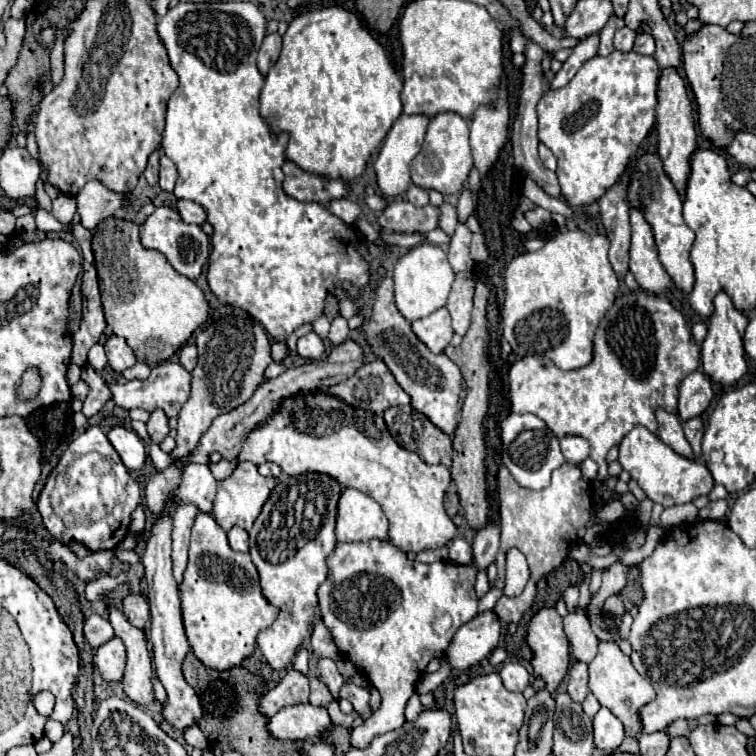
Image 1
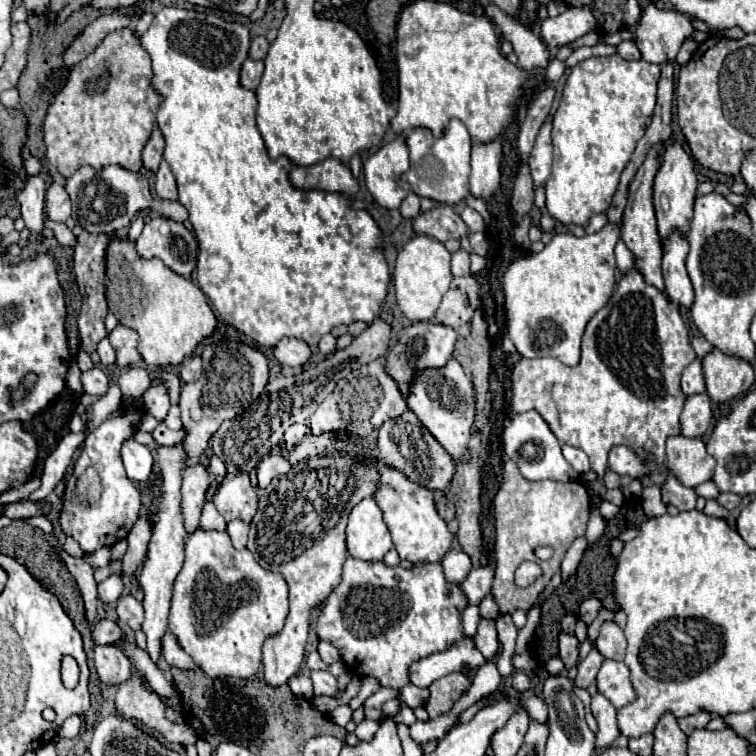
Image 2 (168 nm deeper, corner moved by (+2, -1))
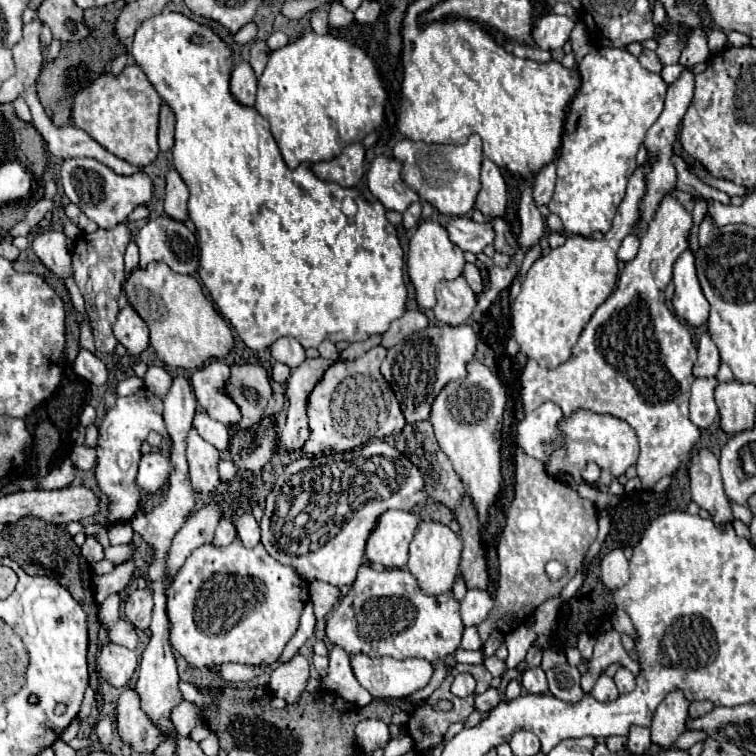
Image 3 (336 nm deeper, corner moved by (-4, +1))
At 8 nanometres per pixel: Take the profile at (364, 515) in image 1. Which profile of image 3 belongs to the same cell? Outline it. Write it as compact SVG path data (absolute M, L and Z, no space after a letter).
M390 509L376 519L374 531L366 541L366 561L384 567L406 567L408 545L416 531L418 515L412 511Z

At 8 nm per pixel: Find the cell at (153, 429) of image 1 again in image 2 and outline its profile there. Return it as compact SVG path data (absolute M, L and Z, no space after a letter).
M152 385L146 389L146 393L142 395L144 399L144 407L146 411L156 417L156 419L164 419L168 409L170 409L170 401L168 401L168 391L164 385Z

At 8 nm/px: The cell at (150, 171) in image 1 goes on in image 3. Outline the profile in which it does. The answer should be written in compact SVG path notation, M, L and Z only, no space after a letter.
M168 105L160 109L160 127L158 127L158 147L162 153L170 151L174 145L174 113Z

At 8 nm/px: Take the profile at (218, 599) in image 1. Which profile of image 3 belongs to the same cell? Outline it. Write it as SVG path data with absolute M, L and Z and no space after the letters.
M238 537L226 547L216 547L214 543L200 545L192 551L168 587L168 619L172 625L170 645L190 665L200 669L220 663L272 667L280 661L286 643L294 637L308 597L308 583L300 581L292 567L280 565L272 559L262 545L246 549Z

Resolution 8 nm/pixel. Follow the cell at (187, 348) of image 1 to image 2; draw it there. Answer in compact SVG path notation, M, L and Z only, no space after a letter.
M194 355L194 357L190 357L190 359L186 359L182 363L182 367L180 367L180 379L184 383L194 383L194 381L198 381L200 375L202 375L202 359L198 355Z

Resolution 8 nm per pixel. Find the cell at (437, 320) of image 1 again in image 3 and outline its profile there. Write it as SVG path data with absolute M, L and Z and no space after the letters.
M430 325L388 349L380 371L392 385L408 423L428 419L432 397L436 397L448 381L466 375L466 363L472 359L476 346L477 335L470 325Z

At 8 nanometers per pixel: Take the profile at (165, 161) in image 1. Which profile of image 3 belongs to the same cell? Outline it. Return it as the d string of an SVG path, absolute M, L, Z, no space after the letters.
M170 169L166 173L166 197L164 197L164 211L176 219L184 221L188 217L186 211L188 205L188 187L184 185L182 177L178 175L176 169Z

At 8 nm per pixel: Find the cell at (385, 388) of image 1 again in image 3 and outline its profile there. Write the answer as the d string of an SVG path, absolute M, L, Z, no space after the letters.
M374 347L356 361L336 361L328 367L320 383L308 395L310 439L302 447L302 453L316 455L326 451L352 451L370 439L384 439L400 433L406 419L392 387L380 373L384 357L386 349Z

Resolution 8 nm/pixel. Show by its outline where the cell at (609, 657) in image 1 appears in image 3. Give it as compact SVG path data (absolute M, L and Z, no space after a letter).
M620 667L616 671L616 675L614 675L614 683L616 683L620 695L626 695L626 693L630 693L634 689L634 675L628 669Z

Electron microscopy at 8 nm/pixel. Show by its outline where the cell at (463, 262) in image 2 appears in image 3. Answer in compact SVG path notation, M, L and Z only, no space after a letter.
M466 263L466 265L464 265L462 275L464 275L464 279L468 281L468 285L474 289L474 293L482 293L482 291L484 291L480 271L478 271L478 267L476 267L474 263Z

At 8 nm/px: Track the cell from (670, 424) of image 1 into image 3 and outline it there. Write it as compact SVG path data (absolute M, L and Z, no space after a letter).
M702 447L688 459L688 479L692 501L706 509L716 523L732 523L730 501L722 487L720 465L710 449Z

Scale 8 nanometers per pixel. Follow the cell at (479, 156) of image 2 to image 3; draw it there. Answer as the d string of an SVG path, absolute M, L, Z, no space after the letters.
M484 157L480 179L482 179L482 189L476 197L476 209L482 211L488 219L502 217L506 211L506 183L500 167Z

